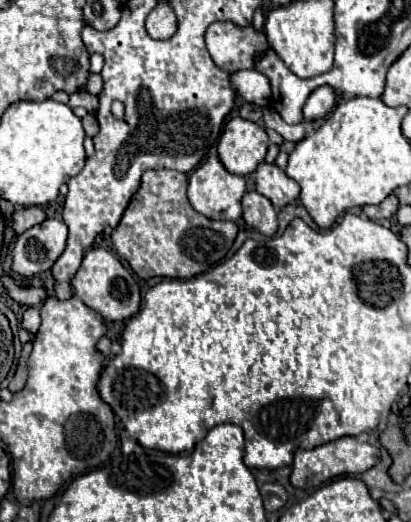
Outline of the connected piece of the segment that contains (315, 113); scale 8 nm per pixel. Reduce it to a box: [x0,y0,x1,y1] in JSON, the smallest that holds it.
[303,86,335,120]

